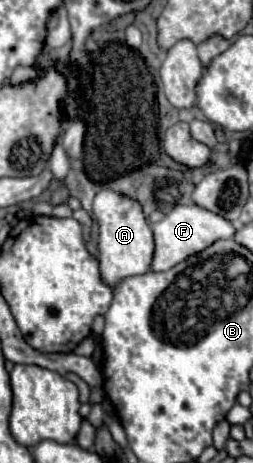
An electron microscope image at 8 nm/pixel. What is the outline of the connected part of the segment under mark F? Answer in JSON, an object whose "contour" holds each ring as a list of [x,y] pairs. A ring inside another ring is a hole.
{"contour":[[[197,204],[175,206],[163,220],[151,224],[151,228],[155,234],[155,252],[153,252],[153,262],[151,262],[153,272],[169,270],[169,268],[177,266],[179,262],[183,262],[185,258],[205,250],[215,240],[233,238],[233,234],[235,234],[235,228],[229,220],[225,220],[219,214],[213,214],[213,212],[209,212]]]}

